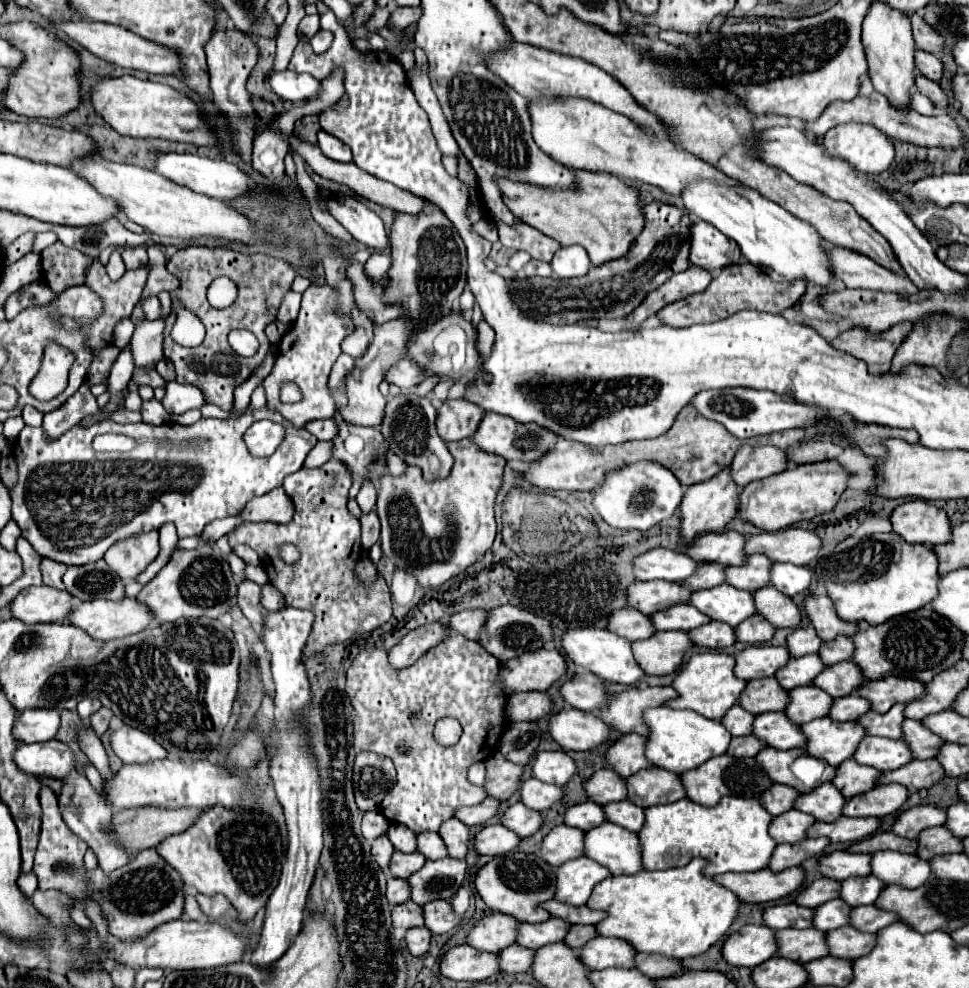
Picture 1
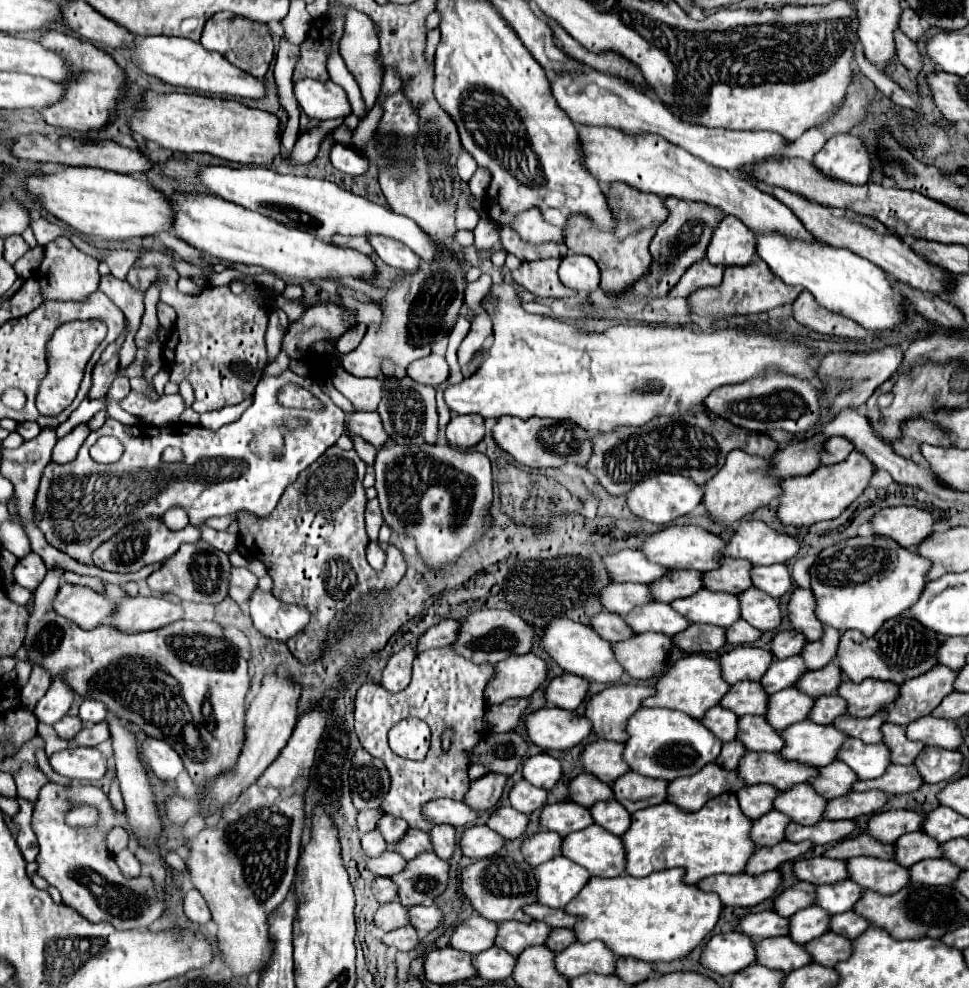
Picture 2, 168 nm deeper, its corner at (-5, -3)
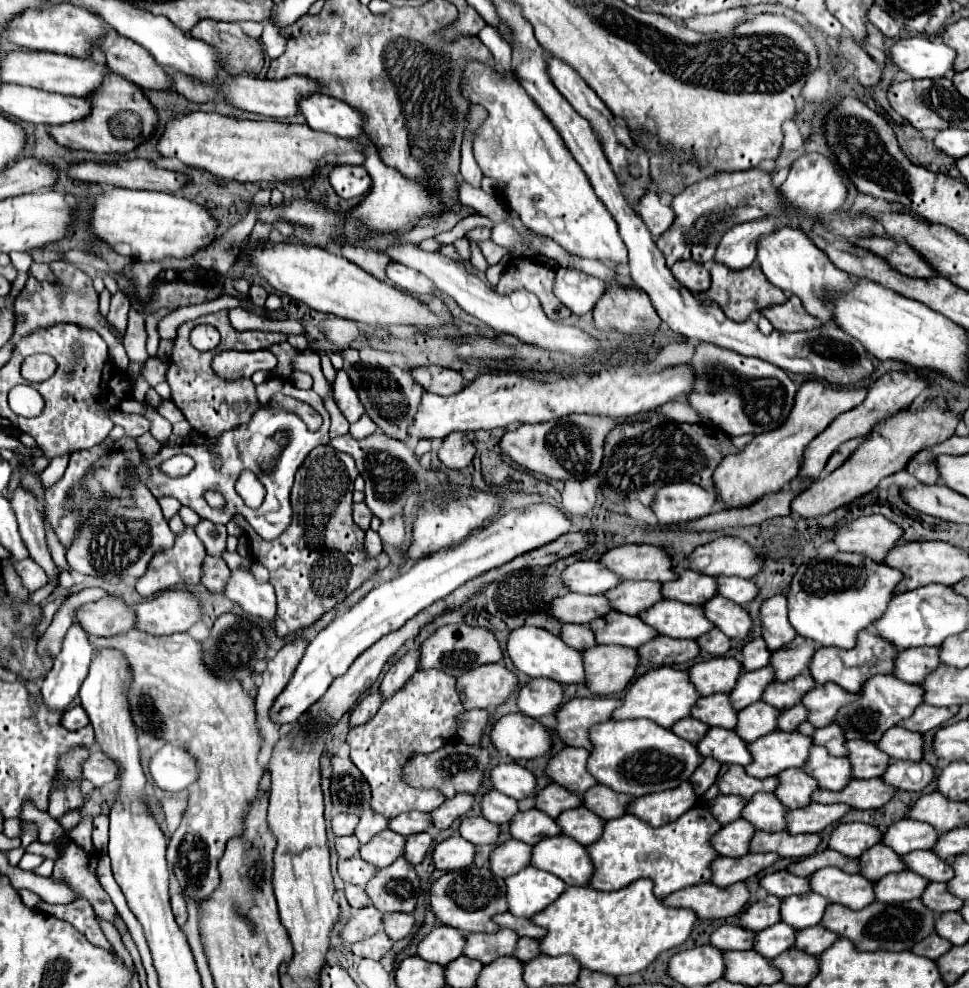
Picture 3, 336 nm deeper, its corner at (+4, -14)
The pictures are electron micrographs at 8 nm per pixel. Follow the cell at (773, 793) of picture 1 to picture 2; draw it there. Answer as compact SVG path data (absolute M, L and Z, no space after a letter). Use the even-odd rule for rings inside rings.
M749 785L737 793L737 799L739 799L741 811L745 815L749 815L751 819L759 819L759 817L767 815L769 811L773 811L775 795L779 795L779 791L775 791L775 787Z

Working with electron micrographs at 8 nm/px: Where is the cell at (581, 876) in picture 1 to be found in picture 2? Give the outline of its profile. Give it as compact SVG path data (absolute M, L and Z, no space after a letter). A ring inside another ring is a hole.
M559 855L539 865L535 869L535 877L539 885L539 903L565 909L565 905L579 895L585 883L589 883L591 873L577 863L571 863L571 859Z

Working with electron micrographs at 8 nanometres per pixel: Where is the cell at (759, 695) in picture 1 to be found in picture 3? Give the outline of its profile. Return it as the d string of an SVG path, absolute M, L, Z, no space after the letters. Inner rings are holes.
M712 694L698 698L694 710L690 710L690 716L708 726L720 726L720 728L736 726L736 710L732 708L728 694Z

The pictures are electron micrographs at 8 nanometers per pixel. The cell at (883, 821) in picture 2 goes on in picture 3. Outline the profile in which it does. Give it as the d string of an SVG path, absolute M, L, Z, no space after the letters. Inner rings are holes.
M850 822L850 824L840 824L832 830L828 848L838 850L838 852L846 854L848 858L858 858L864 850L878 844L880 838L882 838L880 828L874 828L870 824Z

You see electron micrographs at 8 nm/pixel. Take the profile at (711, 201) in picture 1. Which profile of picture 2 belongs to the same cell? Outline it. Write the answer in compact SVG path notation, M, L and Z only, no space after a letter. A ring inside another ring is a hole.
M753 231L753 235L757 255L769 265L773 275L787 285L801 285L815 295L819 305L827 307L829 311L843 313L871 331L887 331L901 323L901 303L905 303L905 299L895 293L887 273L871 261L853 255L847 249L825 245L823 241L791 239L779 233L757 231Z

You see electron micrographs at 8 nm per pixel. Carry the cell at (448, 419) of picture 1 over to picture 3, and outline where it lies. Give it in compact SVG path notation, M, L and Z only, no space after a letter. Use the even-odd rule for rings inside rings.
M454 432L444 438L442 448L438 450L438 458L446 468L456 468L462 470L472 464L472 458L476 454L476 448L468 440L466 434Z

